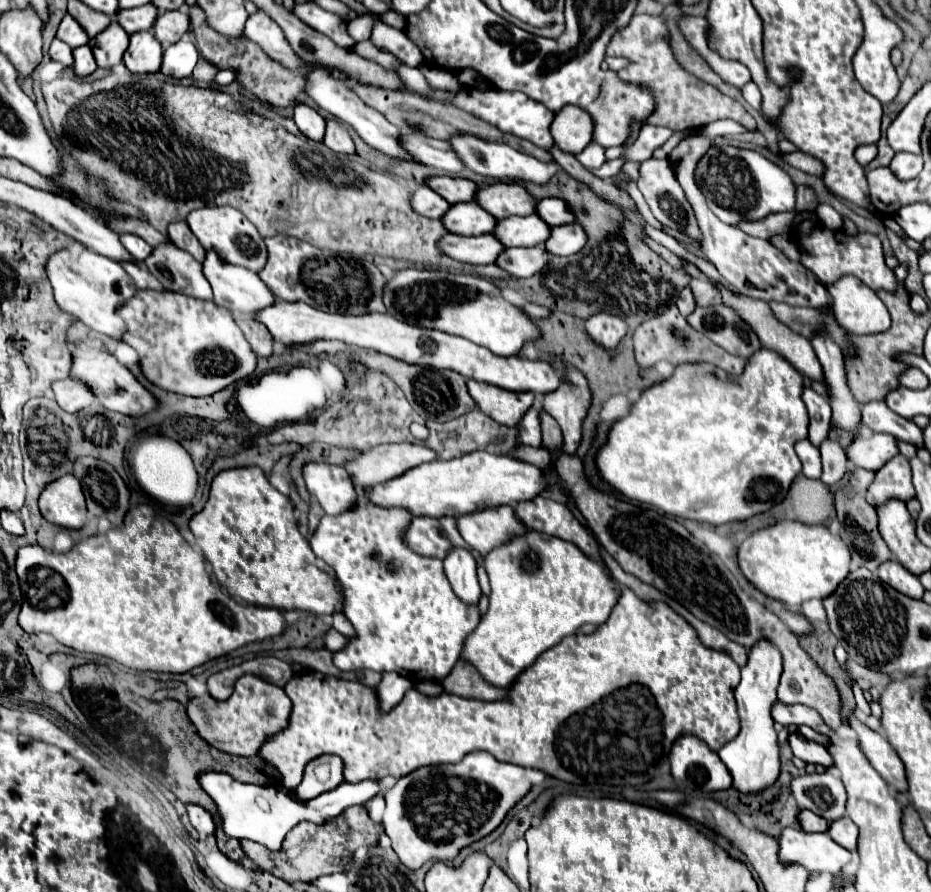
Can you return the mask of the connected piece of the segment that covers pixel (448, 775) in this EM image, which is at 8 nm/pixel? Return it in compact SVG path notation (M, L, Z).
M471 752L457 764L425 766L405 778L399 778L399 782L385 794L385 834L391 838L391 846L399 860L411 870L419 870L429 860L451 862L465 846L471 846L491 834L503 822L507 812L531 790L531 786L533 784L525 778L525 770L521 766L497 762L487 752Z

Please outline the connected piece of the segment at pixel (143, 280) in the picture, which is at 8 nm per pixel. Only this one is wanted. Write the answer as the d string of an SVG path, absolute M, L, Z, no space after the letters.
M123 262L121 264L125 268L125 272L133 278L135 286L137 288L151 288L151 290L163 290L163 286L145 270L145 268L139 268L135 262Z

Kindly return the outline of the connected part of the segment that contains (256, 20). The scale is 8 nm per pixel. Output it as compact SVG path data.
M261 8L251 14L245 22L245 34L257 42L269 58L281 62L287 68L301 68L307 66L307 62L303 62L289 46L289 42L285 40L283 30L279 28L277 22L273 22Z

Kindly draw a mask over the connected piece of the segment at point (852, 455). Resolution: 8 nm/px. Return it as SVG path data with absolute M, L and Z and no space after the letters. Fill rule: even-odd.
M877 432L867 440L857 436L849 444L849 460L857 468L865 468L871 472L881 470L885 462L891 460L895 454L899 454L899 450L897 450L897 440L891 434Z

